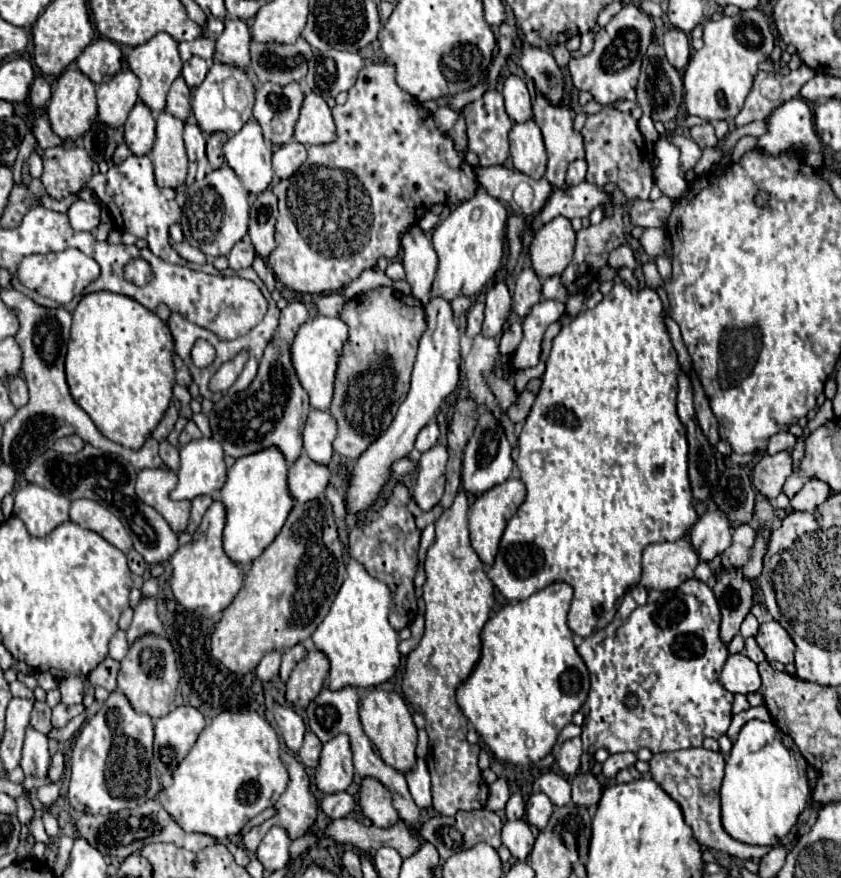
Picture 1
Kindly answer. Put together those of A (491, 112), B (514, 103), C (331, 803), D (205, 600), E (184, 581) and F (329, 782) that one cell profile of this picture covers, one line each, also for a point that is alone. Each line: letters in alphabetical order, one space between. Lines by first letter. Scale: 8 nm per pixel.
A
B
C
D E
F

